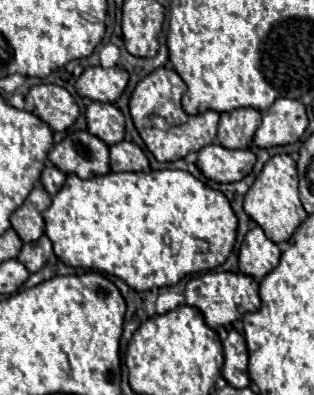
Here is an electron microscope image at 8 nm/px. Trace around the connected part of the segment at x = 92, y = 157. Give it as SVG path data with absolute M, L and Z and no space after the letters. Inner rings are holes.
M75 130L71 134L67 134L51 152L49 152L49 160L65 174L77 174L83 180L95 178L95 176L103 176L109 172L109 146L105 142L101 142L99 138L95 138L93 134L89 134L87 130Z

